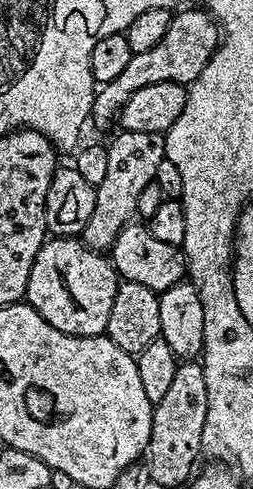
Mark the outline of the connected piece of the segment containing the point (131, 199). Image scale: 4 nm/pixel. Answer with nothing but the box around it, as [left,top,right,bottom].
[80,130,165,252]

